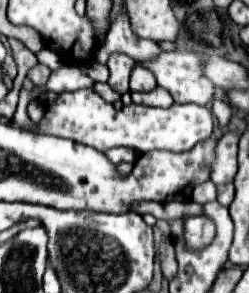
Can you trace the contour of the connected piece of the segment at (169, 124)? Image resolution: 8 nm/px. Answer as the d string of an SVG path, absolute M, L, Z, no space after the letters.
M94 89L60 93L56 101L46 105L44 113L43 118L36 123L38 134L74 139L76 143L88 145L103 153L115 147L130 147L140 153L154 149L168 149L178 153L188 151L196 145L196 141L212 135L212 113L208 107L174 103L172 107L162 109L130 103L122 109L114 109L112 103L106 103Z

